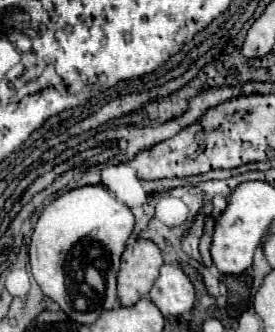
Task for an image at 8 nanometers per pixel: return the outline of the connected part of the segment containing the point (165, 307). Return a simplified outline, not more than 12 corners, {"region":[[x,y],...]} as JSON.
{"region":[[163,264],[149,298],[163,316],[193,308],[195,288]]}

